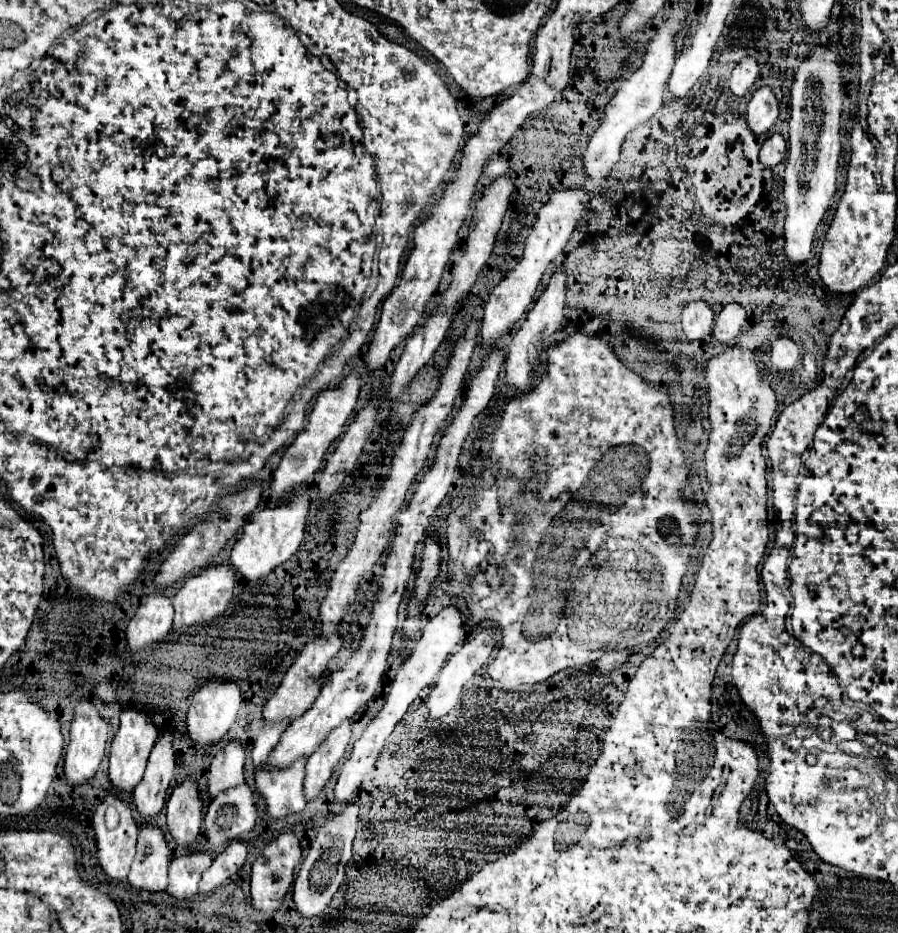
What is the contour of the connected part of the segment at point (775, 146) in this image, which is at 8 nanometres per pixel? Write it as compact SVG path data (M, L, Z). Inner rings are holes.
M773 133L771 137L765 139L765 143L761 145L761 153L759 153L759 161L763 167L773 169L777 167L787 153L787 143L779 133Z

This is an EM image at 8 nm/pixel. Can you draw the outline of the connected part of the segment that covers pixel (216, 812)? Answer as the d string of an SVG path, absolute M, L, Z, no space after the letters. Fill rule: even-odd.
M247 783L219 793L205 815L205 837L211 849L221 849L251 831L257 815L255 793Z

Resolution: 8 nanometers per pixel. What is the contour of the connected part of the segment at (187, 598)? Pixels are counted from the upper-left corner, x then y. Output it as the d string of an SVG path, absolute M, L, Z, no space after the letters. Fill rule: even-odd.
M221 561L217 565L207 567L205 571L197 573L197 575L191 575L173 597L173 607L175 607L173 629L181 631L185 627L205 623L205 621L211 621L211 619L223 615L225 609L229 607L229 599L233 597L235 575L237 575L237 571L235 571L235 567L231 567L229 561Z

